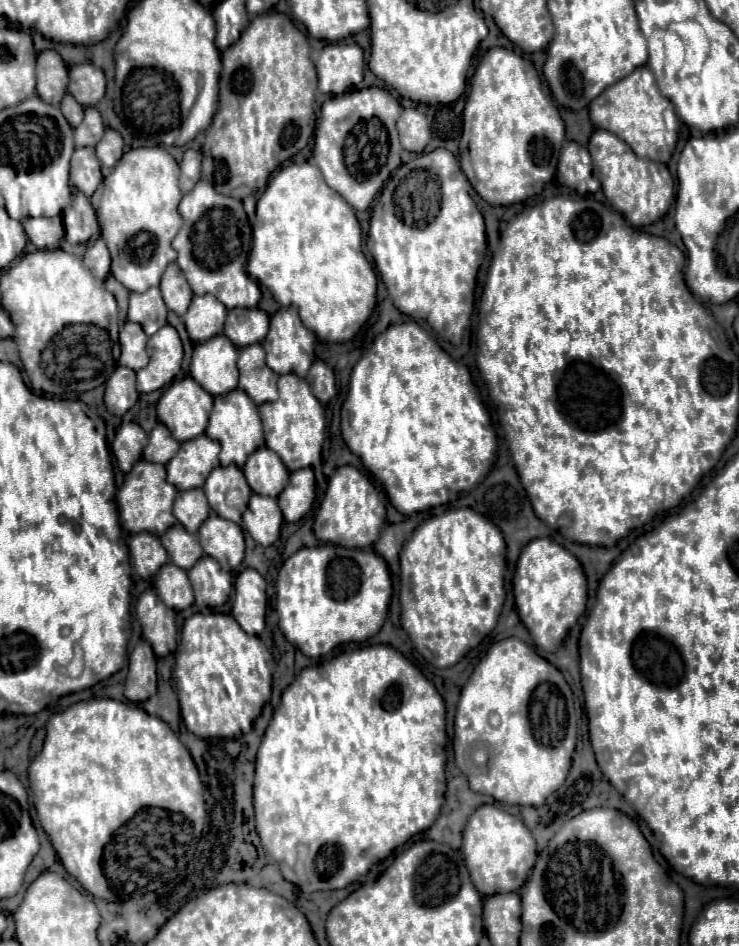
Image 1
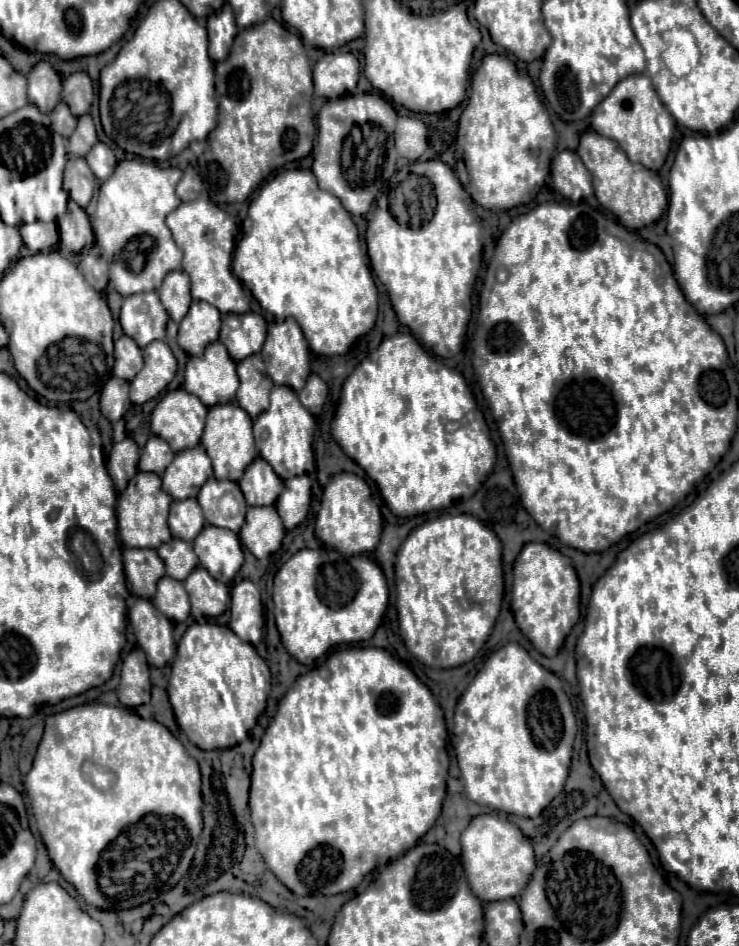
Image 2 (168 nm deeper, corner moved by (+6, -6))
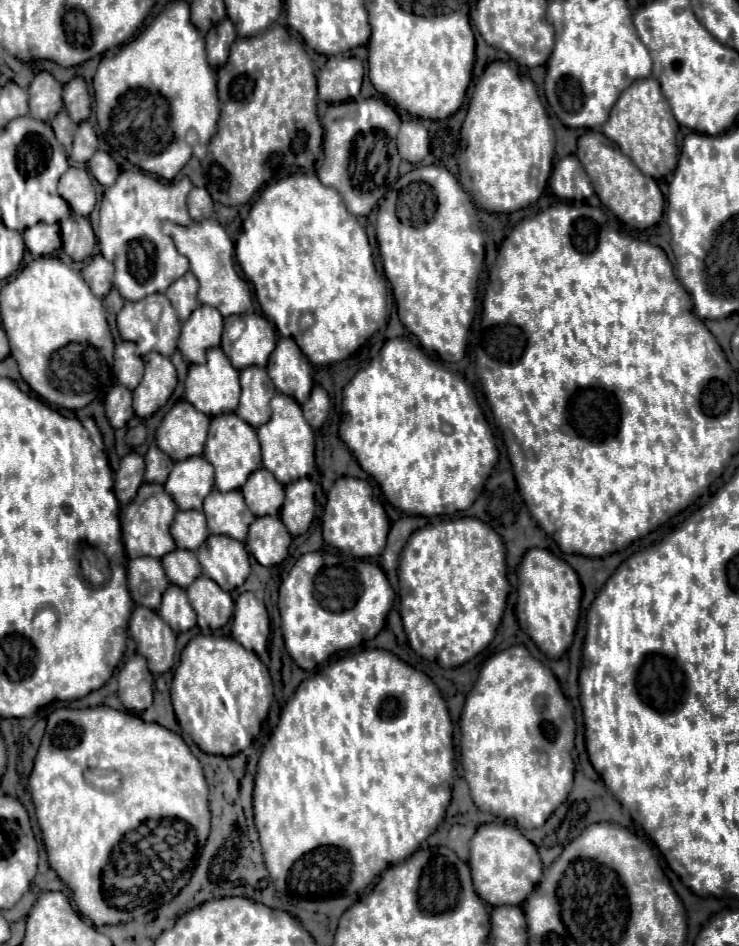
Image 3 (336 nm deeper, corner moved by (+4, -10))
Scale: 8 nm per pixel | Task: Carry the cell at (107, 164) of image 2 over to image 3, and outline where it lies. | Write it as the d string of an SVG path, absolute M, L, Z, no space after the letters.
M98 150L90 160L88 160L88 170L94 174L94 178L102 184L102 186L110 186L118 174L120 168L118 164L112 160L112 156L104 150Z

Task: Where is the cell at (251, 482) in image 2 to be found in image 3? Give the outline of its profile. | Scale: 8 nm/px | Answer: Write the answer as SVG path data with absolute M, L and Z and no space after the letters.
M264 468L250 474L248 482L242 486L242 494L254 516L278 514L284 502L284 486Z

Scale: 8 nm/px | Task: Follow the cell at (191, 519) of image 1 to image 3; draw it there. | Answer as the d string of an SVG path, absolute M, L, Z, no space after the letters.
M178 510L170 532L178 548L196 550L204 542L204 538L208 538L206 518L200 510Z

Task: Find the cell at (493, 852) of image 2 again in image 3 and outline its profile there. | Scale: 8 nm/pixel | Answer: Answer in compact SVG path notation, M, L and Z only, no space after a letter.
M482 824L470 840L470 872L476 894L490 906L522 904L542 876L542 862L536 846L510 824Z

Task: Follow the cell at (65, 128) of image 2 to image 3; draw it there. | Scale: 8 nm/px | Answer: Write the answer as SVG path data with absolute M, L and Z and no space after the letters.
M60 110L60 114L52 120L52 128L54 128L54 134L56 134L58 142L66 150L70 150L72 138L74 138L74 132L76 132L76 124L70 120L70 116L68 116L66 110Z

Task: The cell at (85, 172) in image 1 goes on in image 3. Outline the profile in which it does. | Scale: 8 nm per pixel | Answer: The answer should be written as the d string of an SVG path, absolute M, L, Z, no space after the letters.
M68 168L66 174L60 178L58 194L80 216L88 216L96 204L96 192L92 186L92 178L88 170L84 168Z

